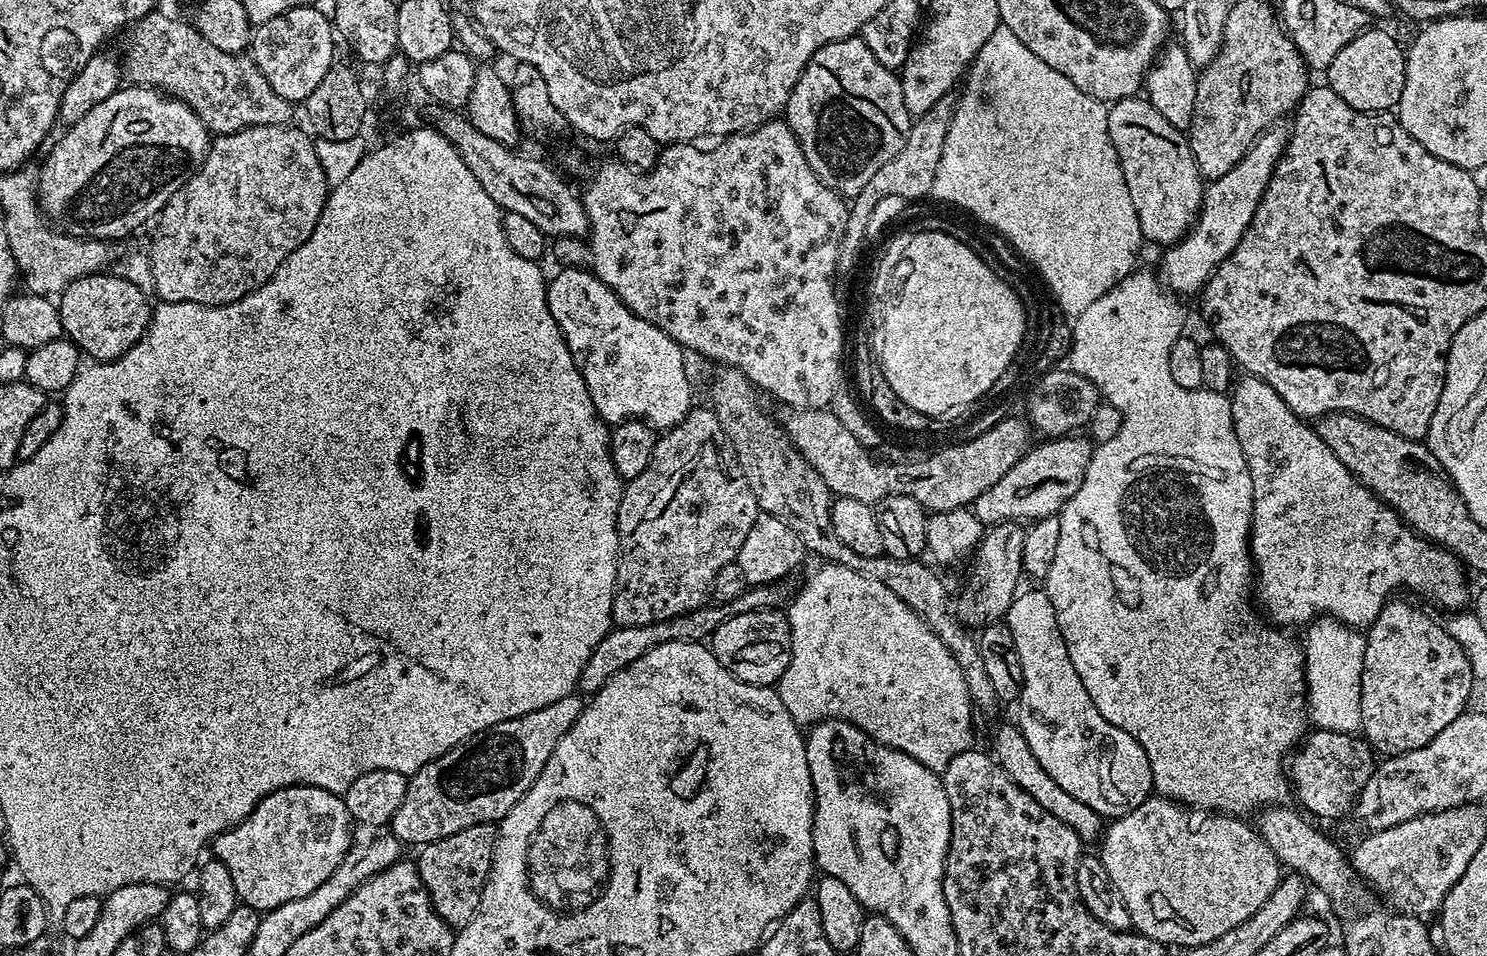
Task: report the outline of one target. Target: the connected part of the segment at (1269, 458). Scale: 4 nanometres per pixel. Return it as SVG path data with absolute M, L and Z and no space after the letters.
M1233 383L1230 389L1230 399L1238 446L1242 446L1242 454L1246 458L1246 466L1250 470L1250 482L1252 483L1250 555L1254 565L1254 592L1255 595L1256 592L1260 595L1260 600L1264 603L1265 610L1268 611L1269 618L1267 617L1267 619L1273 625L1301 624L1301 626L1307 626L1317 616L1329 615L1352 628L1364 630L1374 622L1374 618L1378 618L1382 606L1388 603L1390 597L1395 593L1392 591L1399 584L1405 584L1406 587L1413 588L1414 591L1421 592L1424 596L1429 596L1434 603L1441 604L1444 608L1452 608L1451 610L1463 609L1469 603L1468 580L1464 577L1466 568L1459 557L1412 531L1395 508L1389 508L1379 496L1375 496L1365 484L1360 483L1350 470L1346 470L1346 466L1342 466L1342 462L1338 462L1334 450L1330 450L1330 446L1326 446L1326 442L1322 442L1322 438L1318 438L1315 427L1292 413L1286 406L1286 402L1282 402L1282 398L1278 398L1278 394L1272 391L1269 384L1264 388L1239 388L1236 383Z

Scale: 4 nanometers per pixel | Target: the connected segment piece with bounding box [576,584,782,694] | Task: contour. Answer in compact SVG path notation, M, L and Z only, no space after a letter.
M778 584L751 585L737 598L718 602L716 606L705 604L685 615L666 618L662 622L654 622L646 626L626 626L625 628L614 626L606 634L606 638L602 638L602 642L598 642L598 646L594 646L594 654L590 654L590 658L586 658L586 666L582 666L582 674L576 683L577 689L581 693L594 694L606 681L614 678L614 674L618 674L618 670L626 670L626 666L630 666L630 662L638 662L638 658L642 658L642 654L654 650L654 646L684 640L701 643L711 637L718 625L732 617L737 617L738 614L772 610L779 607L782 600L780 587L782 586Z

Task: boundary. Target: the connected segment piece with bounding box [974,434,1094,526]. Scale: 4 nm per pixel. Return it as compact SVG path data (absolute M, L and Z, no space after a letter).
M1069 434L1059 438L1048 438L1035 448L1029 447L1020 461L1007 470L998 482L976 499L976 517L986 526L1000 524L1003 520L1035 522L1057 515L1082 486L1090 458L1094 451L1091 439L1080 434Z

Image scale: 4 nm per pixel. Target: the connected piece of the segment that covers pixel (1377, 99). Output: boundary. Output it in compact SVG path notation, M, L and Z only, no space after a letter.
M1369 26L1356 35L1354 42L1342 46L1342 50L1338 50L1338 54L1334 54L1334 62L1330 62L1326 73L1327 87L1332 88L1334 94L1338 94L1338 98L1342 98L1342 102L1346 102L1346 106L1354 106L1354 110L1391 113L1402 98L1402 86L1406 82L1405 59L1406 52L1402 44L1400 48L1399 42L1390 33L1383 32L1382 29L1375 28L1375 26Z

